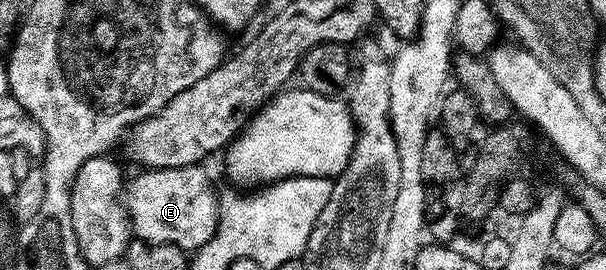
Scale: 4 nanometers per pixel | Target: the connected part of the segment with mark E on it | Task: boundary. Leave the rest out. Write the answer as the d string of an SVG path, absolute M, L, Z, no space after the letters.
M203 165L183 166L182 168L162 168L139 171L137 178L130 177L122 191L123 207L131 222L131 233L137 239L151 242L154 245L176 245L185 252L195 252L211 242L216 235L216 227L220 225L220 203L218 190L212 187L212 178L204 171Z

